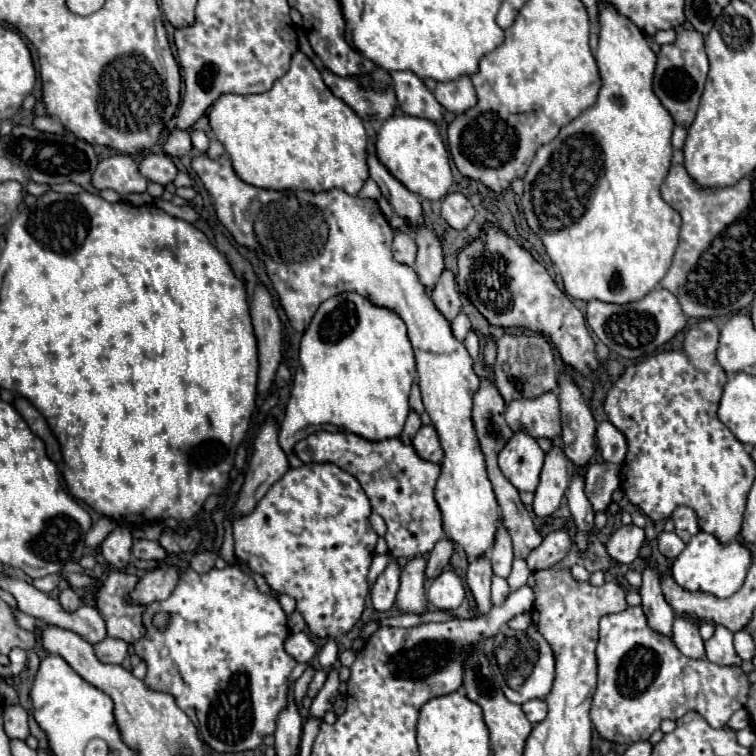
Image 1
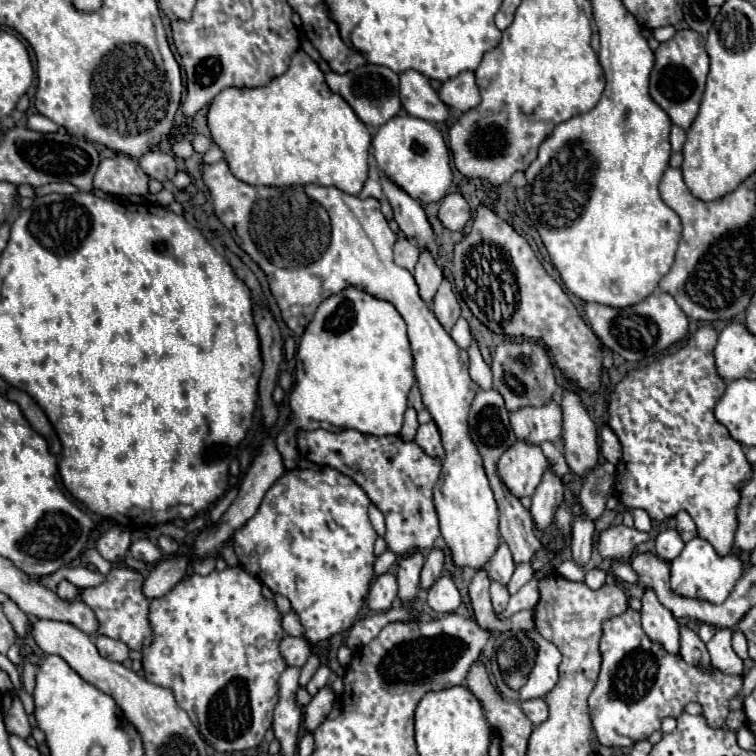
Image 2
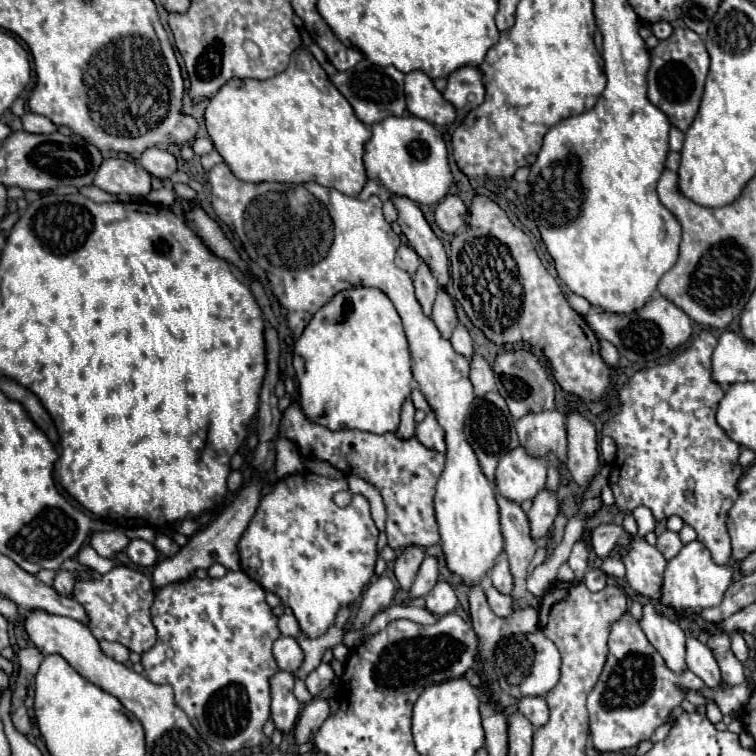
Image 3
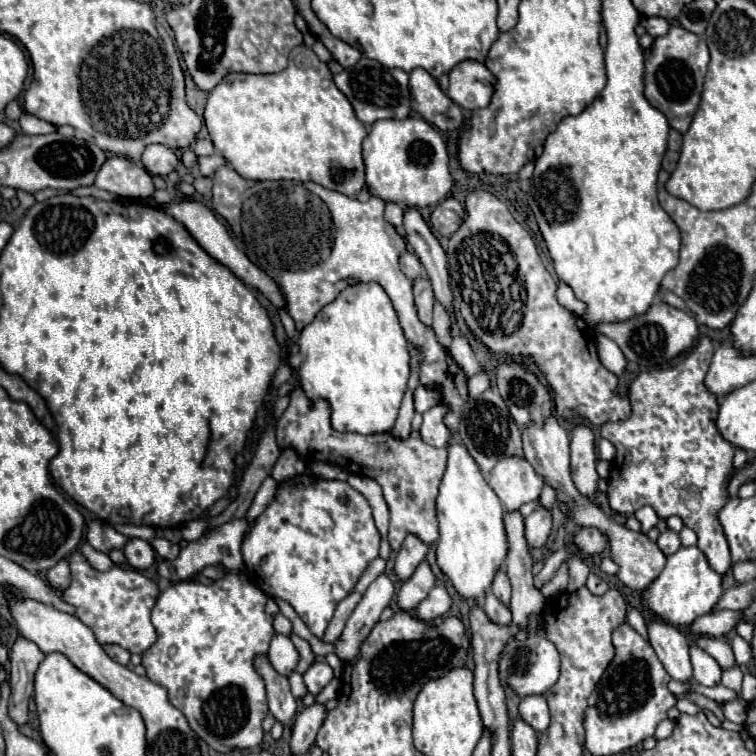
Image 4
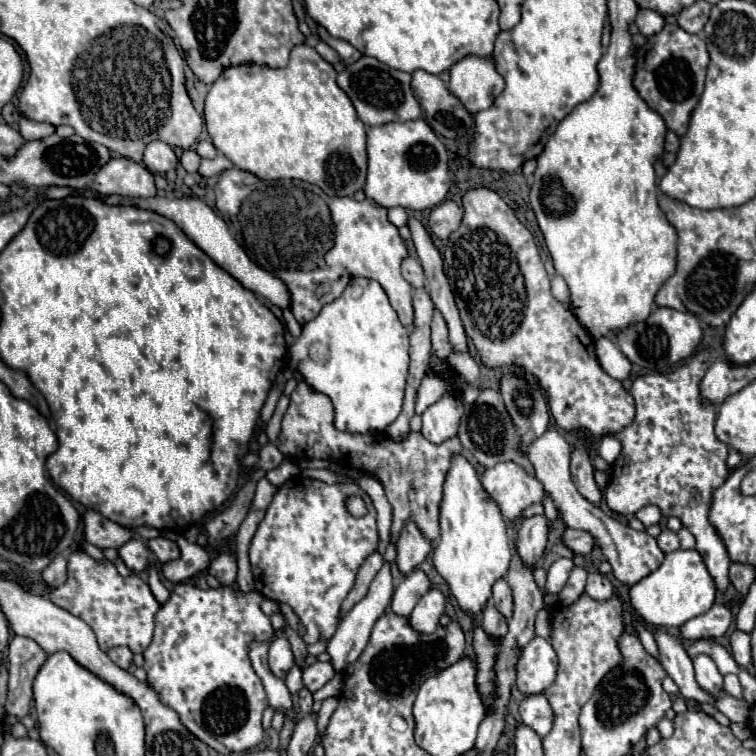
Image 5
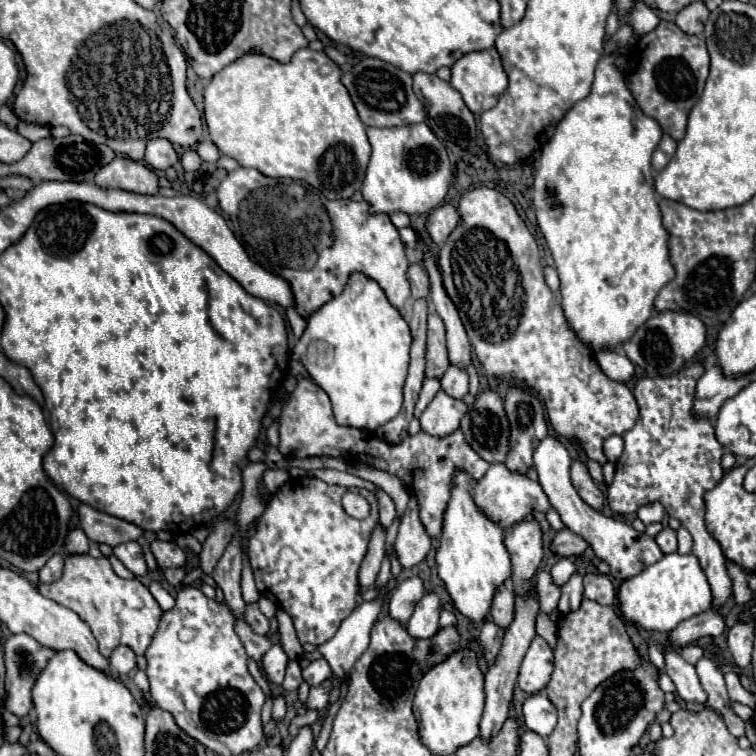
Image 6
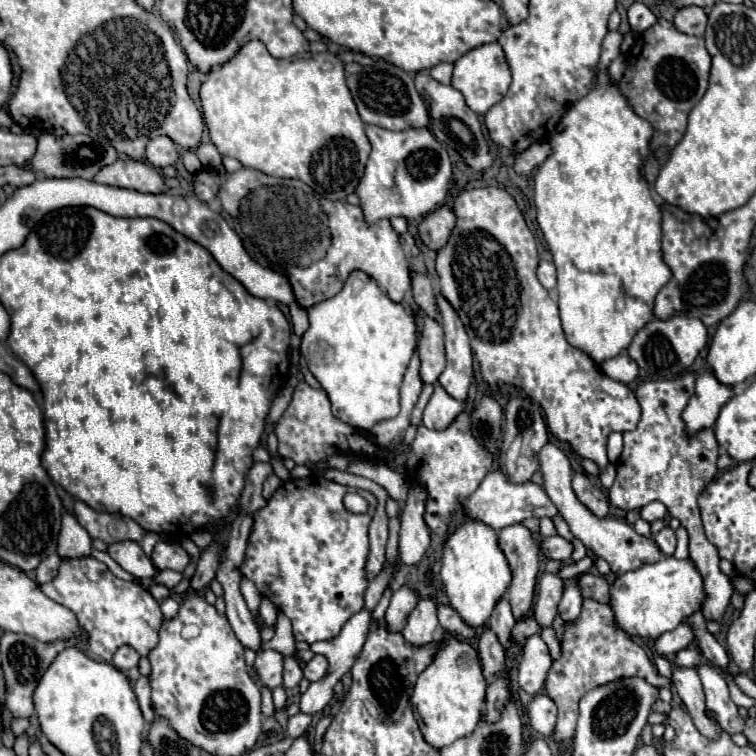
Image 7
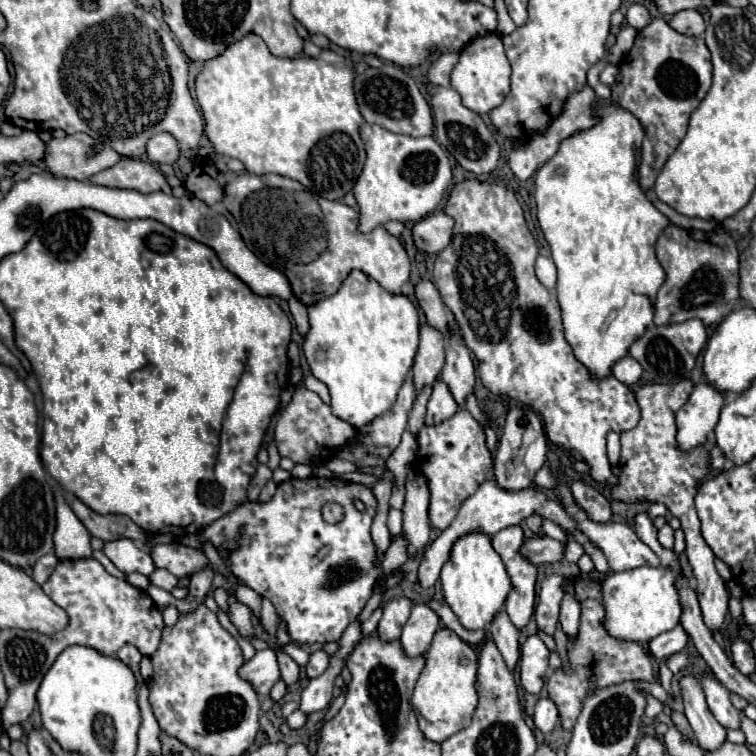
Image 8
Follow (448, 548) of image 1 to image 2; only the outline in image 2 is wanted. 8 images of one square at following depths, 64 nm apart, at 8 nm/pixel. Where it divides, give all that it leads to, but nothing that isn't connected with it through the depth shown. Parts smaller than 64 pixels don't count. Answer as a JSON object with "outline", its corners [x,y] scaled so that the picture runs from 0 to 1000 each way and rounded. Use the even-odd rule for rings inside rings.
{"outline":[[[571,725],[569,733],[563,735],[561,751],[556,757],[556,780],[566,780],[585,759],[585,746],[587,746],[587,730],[582,725]]]}

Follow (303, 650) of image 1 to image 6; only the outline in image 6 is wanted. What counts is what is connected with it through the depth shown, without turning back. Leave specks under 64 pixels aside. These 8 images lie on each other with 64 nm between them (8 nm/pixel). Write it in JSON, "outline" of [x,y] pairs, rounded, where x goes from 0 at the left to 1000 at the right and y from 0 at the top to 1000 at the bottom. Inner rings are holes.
{"outline":[[[362,852],[347,870],[344,870],[344,881],[347,881],[347,889],[349,894],[354,897],[354,902],[370,907],[373,899],[376,899],[376,886],[378,886],[378,876],[381,876],[381,868],[376,865],[376,860]]]}

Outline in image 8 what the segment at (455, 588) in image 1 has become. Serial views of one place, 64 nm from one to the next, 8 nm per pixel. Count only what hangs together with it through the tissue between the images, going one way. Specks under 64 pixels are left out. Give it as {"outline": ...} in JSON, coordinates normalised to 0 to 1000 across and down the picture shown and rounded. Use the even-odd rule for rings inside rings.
{"outline":[[[548,799],[542,817],[532,833],[532,844],[529,844],[534,865],[540,870],[558,868],[566,860],[571,841],[579,831],[582,831],[579,812],[563,799]]]}

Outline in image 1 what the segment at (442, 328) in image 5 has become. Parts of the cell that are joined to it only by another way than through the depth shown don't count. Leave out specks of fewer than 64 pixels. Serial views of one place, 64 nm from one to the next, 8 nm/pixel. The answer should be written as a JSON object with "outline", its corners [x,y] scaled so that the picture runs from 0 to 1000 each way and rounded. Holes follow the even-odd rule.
{"outline":[[[587,357],[582,365],[582,373],[571,384],[571,399],[582,410],[582,415],[598,426],[608,415],[608,386],[601,373],[601,362],[595,357]]]}

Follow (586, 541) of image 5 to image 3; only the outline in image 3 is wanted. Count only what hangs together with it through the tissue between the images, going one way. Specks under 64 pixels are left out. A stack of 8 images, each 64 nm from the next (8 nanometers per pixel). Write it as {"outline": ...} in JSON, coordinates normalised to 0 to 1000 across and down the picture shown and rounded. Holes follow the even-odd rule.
{"outline":[[[794,693],[783,701],[778,701],[778,722],[788,735],[802,738],[817,720],[817,712],[825,709],[828,701],[815,693]]]}

